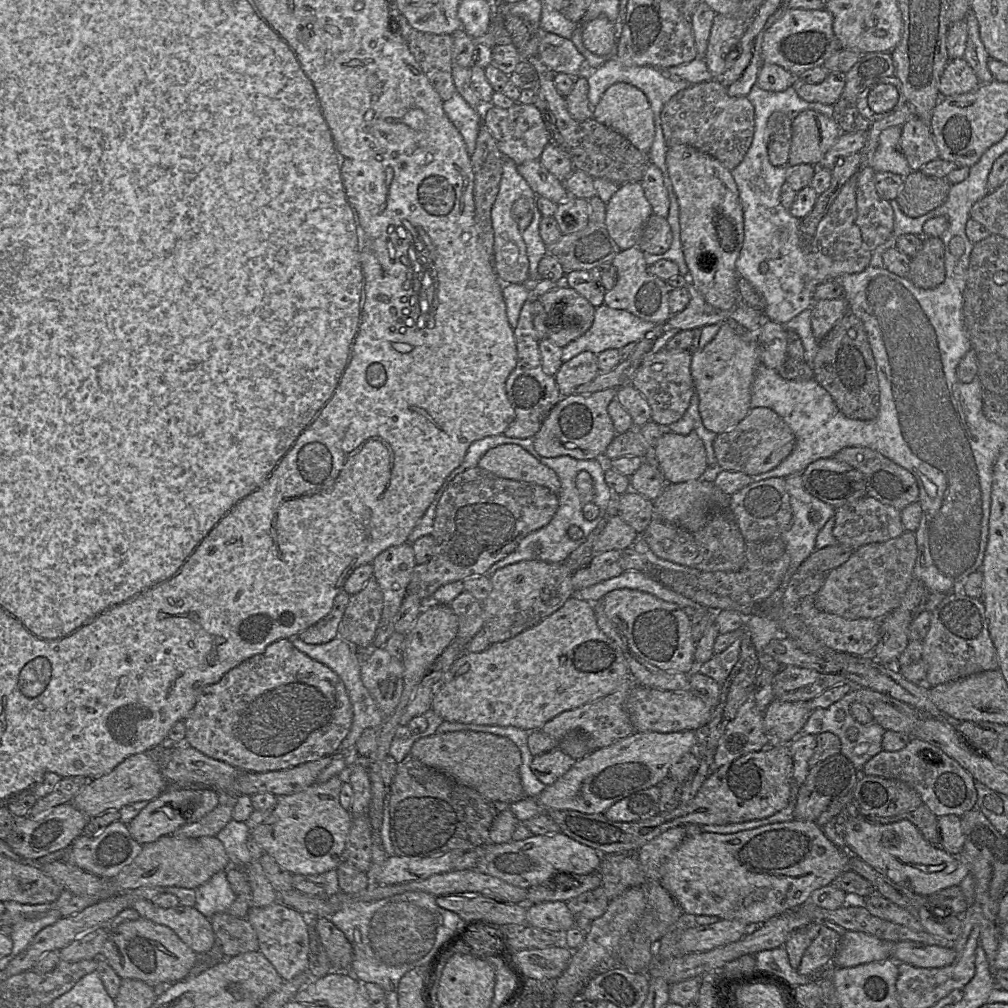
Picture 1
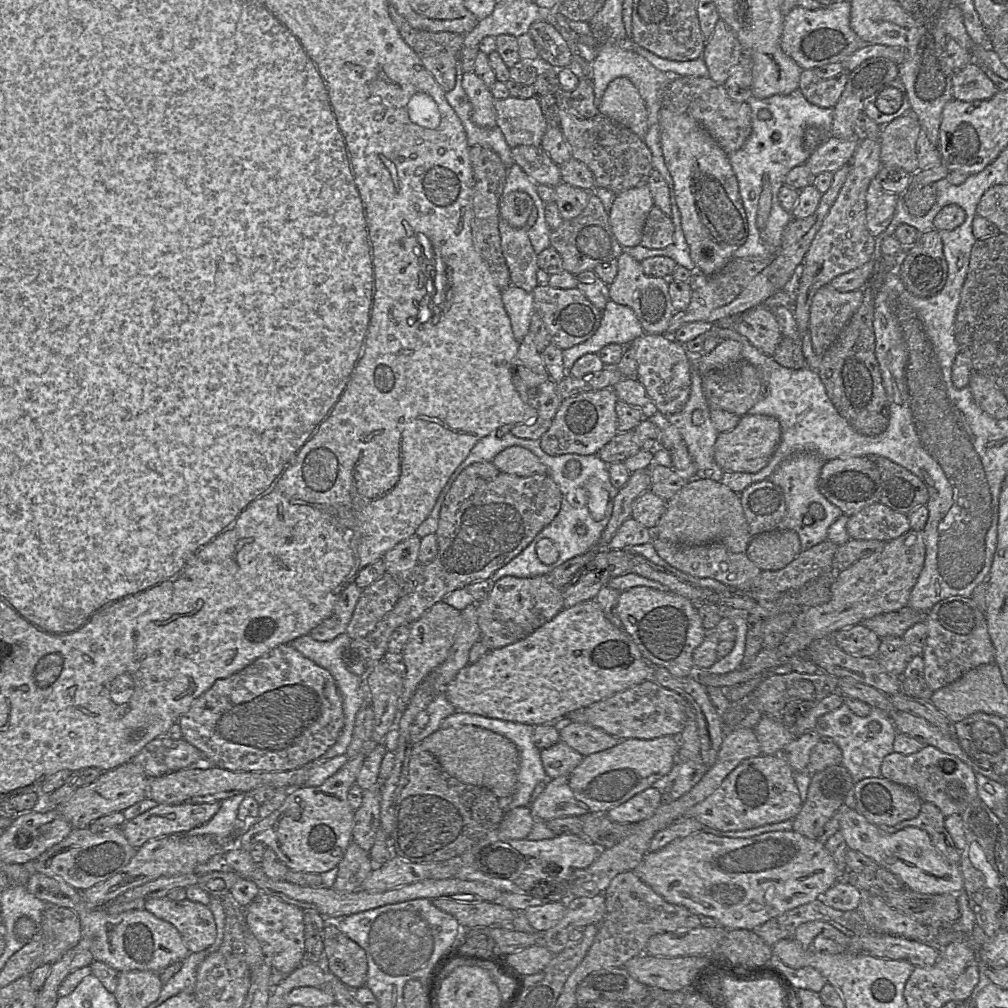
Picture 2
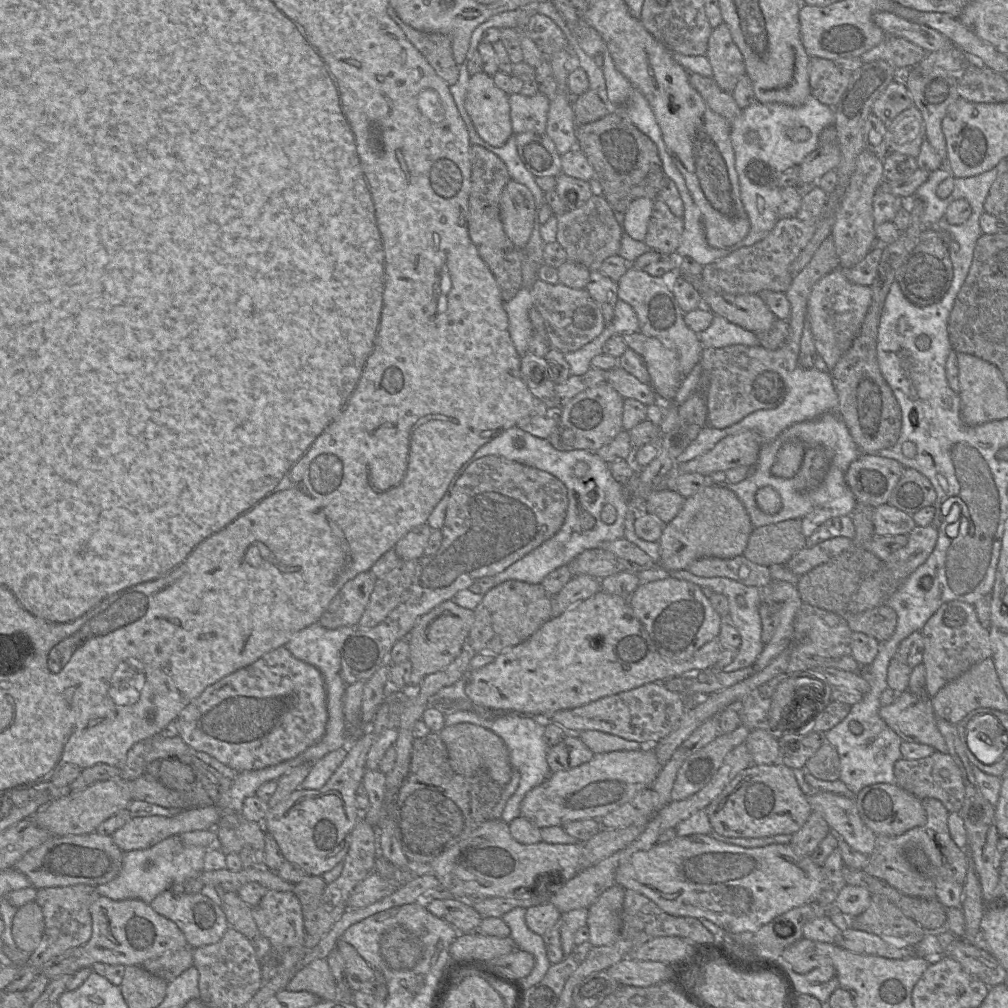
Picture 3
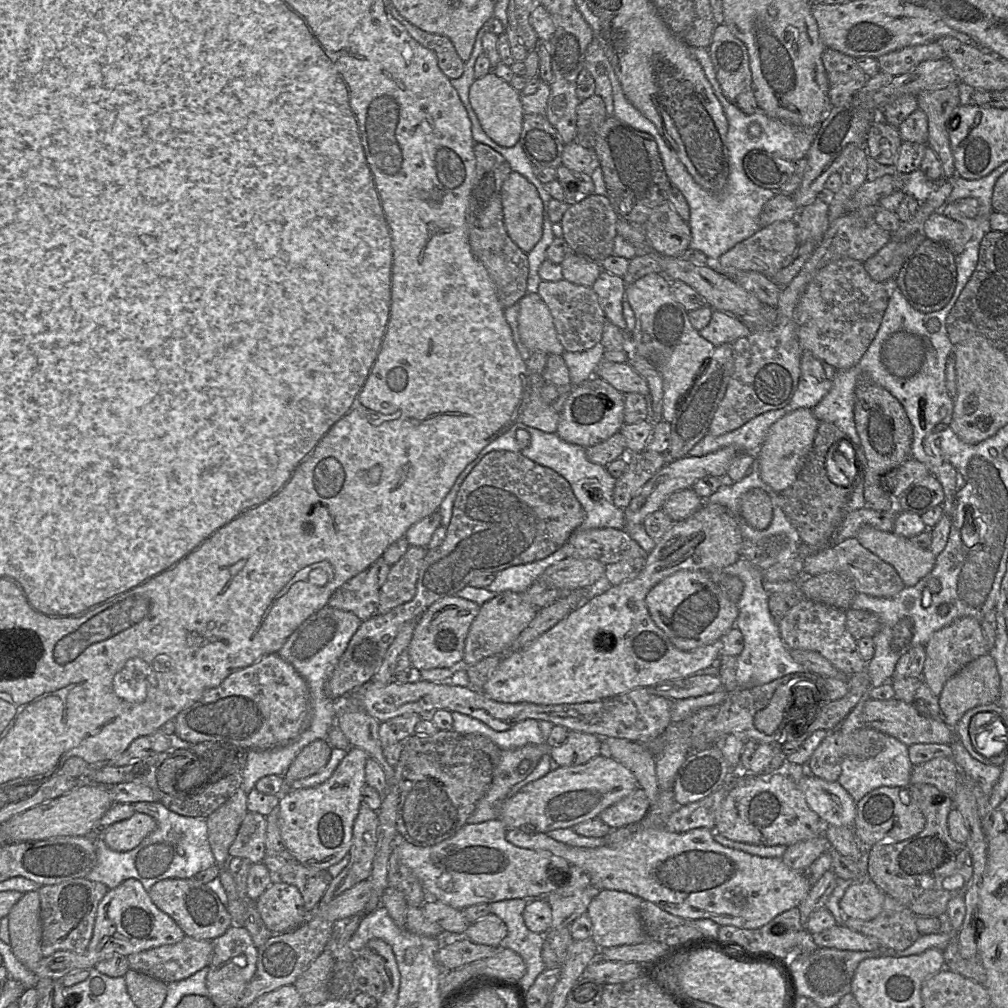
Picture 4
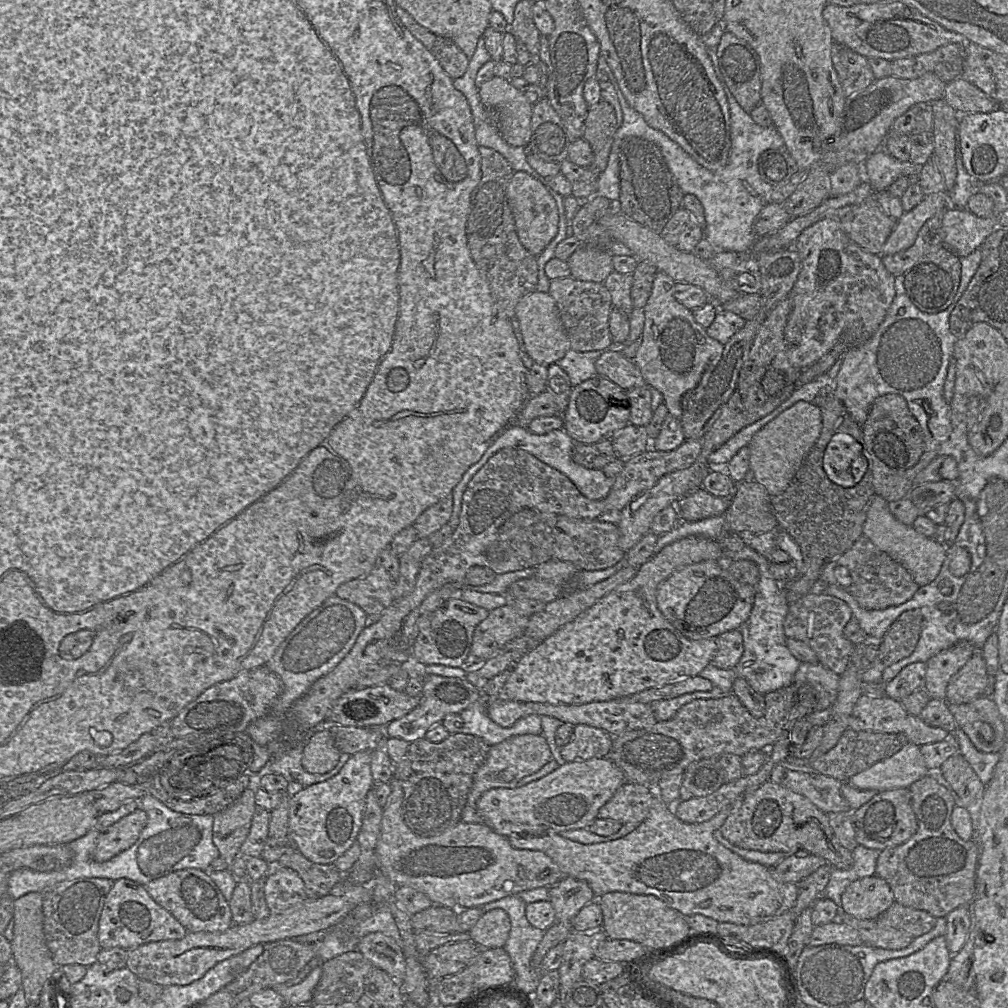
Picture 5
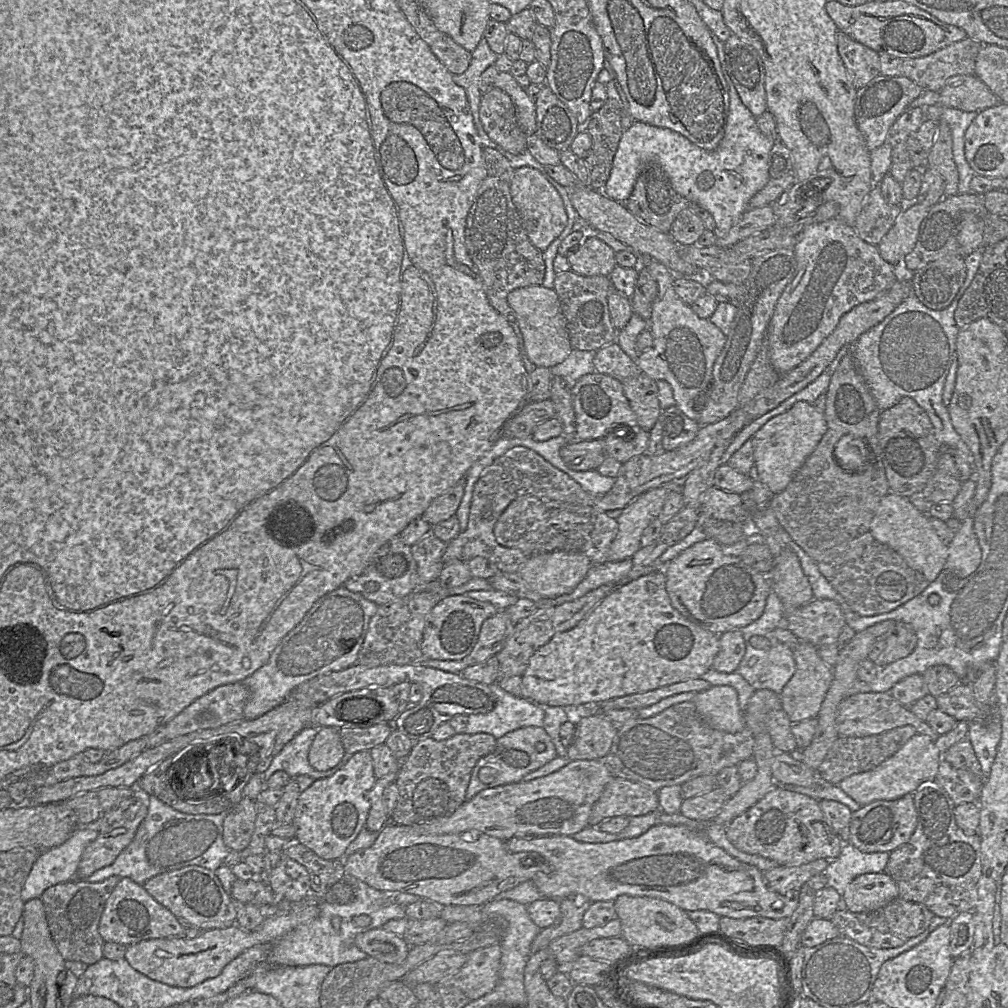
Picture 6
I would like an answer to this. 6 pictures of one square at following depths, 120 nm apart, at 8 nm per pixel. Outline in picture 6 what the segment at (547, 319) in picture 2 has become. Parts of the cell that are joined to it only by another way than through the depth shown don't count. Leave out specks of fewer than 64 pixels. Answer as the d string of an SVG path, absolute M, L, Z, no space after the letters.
M572 270L558 273L554 279L554 290L566 320L570 344L579 350L598 350L616 341L616 328L611 322L608 295L612 289L609 276L582 276Z

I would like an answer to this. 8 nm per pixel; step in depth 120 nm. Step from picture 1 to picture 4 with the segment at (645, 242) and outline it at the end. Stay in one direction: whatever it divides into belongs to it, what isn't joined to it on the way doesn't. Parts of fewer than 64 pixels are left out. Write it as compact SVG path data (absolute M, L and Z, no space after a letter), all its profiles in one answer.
M668 201L658 206L641 226L650 247L657 253L679 257L689 248L690 226Z

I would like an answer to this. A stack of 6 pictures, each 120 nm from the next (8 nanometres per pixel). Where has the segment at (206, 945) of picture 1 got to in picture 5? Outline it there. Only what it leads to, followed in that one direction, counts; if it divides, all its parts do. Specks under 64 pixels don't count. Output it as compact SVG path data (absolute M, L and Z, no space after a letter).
M199 869L170 873L145 885L151 898L170 912L188 932L221 932L233 925L227 902L210 875Z

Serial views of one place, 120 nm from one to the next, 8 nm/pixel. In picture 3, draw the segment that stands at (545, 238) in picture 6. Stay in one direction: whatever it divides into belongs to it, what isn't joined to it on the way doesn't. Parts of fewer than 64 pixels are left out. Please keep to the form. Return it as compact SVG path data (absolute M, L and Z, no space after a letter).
M512 179L500 197L500 220L505 234L518 249L524 249L534 228L535 200L531 191Z

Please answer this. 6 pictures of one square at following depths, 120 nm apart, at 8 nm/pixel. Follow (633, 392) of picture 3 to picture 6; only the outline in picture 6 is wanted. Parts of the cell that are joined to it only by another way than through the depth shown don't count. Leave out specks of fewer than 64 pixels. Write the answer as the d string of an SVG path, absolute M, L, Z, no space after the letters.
M616 341L598 349L593 364L595 371L608 374L621 382L641 372L636 360L630 358Z

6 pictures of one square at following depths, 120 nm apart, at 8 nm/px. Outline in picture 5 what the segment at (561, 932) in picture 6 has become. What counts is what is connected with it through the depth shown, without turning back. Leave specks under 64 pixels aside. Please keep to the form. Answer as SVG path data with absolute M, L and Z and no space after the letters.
M563 876L549 887L549 901L555 910L557 923L571 923L578 912L593 900L595 894L584 880Z

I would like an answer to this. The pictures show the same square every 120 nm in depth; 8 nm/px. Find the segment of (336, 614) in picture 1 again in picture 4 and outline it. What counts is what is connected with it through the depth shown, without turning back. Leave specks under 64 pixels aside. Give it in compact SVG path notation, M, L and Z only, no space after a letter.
M381 557L370 567L345 582L330 597L328 606L354 613L361 621L376 614L379 592L390 567Z

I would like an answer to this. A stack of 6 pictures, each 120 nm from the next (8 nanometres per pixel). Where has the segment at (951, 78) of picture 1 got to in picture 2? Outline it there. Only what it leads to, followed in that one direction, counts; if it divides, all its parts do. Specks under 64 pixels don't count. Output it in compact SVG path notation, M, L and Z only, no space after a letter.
M968 63L957 70L952 79L953 99L973 102L993 97L998 91L992 80L976 63Z

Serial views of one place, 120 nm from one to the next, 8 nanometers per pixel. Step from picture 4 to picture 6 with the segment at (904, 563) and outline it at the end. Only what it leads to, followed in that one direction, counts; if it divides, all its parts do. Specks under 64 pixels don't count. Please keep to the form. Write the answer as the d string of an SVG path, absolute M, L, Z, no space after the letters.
M893 492L880 501L871 521L869 532L880 543L899 553L906 563L932 583L945 568L948 543L942 542L930 524L930 516L917 510L910 498Z

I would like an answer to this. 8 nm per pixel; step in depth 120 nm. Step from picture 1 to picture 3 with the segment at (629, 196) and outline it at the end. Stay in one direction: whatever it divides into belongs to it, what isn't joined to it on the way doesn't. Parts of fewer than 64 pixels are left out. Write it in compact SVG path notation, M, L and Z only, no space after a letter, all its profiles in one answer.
M641 197L633 200L621 216L623 232L637 241L645 239L654 200Z

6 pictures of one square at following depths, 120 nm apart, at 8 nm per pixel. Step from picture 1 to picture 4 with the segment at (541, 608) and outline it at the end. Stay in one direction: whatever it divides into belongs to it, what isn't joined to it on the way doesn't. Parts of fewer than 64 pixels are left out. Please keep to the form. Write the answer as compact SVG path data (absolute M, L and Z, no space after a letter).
M504 591L486 601L480 606L469 628L464 647L464 665L471 666L486 657L508 654L513 641L528 627L537 611L538 608L525 599L524 593Z

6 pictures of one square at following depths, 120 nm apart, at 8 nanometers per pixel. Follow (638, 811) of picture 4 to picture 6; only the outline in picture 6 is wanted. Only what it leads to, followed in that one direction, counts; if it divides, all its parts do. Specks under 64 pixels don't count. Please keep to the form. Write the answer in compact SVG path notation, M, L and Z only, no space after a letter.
M613 777L592 807L588 825L598 827L613 817L636 817L658 811L657 792L630 780Z

